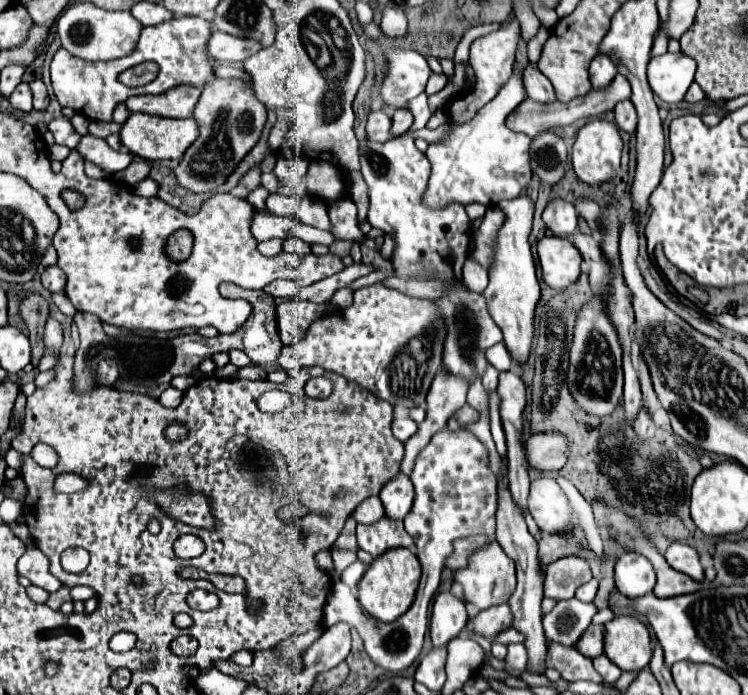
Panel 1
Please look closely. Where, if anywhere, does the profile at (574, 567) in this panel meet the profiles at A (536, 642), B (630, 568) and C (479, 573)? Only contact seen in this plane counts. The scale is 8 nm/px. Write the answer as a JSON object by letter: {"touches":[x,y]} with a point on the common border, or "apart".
{"A":{"touches":[543,582]},"B":"apart","C":"apart"}

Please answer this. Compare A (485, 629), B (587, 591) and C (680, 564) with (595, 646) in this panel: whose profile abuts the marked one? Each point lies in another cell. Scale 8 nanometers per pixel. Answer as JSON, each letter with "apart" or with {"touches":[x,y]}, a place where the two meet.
{"A":"apart","B":"apart","C":"apart"}

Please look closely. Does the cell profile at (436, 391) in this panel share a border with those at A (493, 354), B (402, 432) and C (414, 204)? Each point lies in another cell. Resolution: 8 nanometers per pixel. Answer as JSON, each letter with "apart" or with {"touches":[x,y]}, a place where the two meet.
{"A":"apart","B":{"touches":[413,433]},"C":{"touches":[455,376]}}

